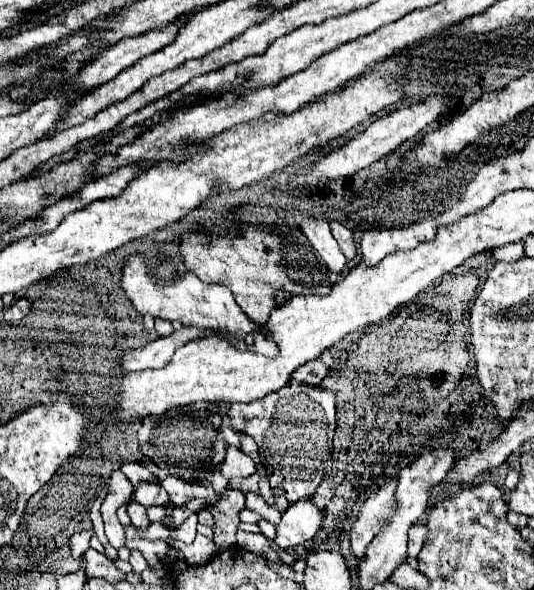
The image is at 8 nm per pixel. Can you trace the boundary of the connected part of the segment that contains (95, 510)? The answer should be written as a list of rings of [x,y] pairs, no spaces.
[[[107,489],[101,492],[101,495],[99,495],[99,497],[93,502],[93,505],[91,506],[91,511],[89,511],[89,516],[93,524],[93,529],[103,546],[109,543],[105,535],[104,523],[100,513],[100,507],[106,494]]]

